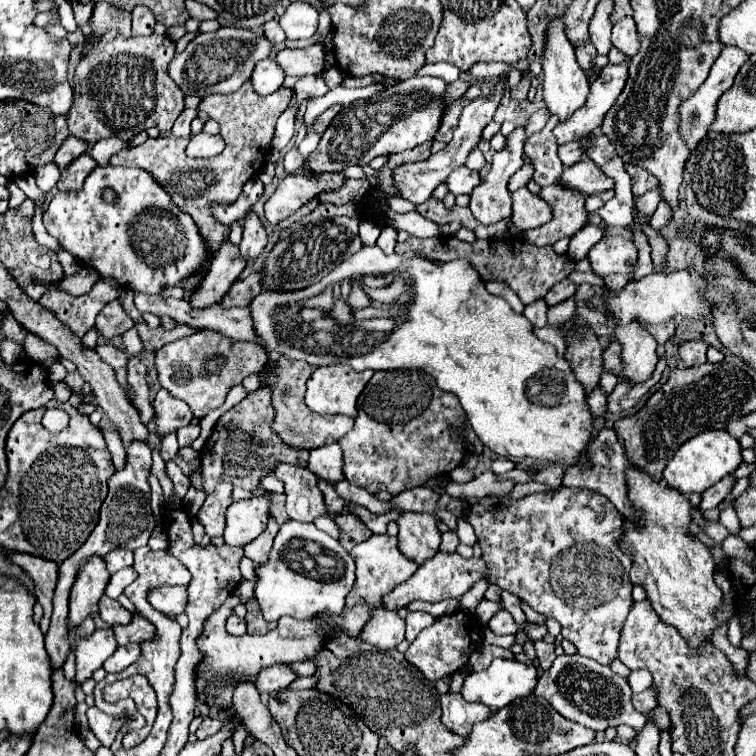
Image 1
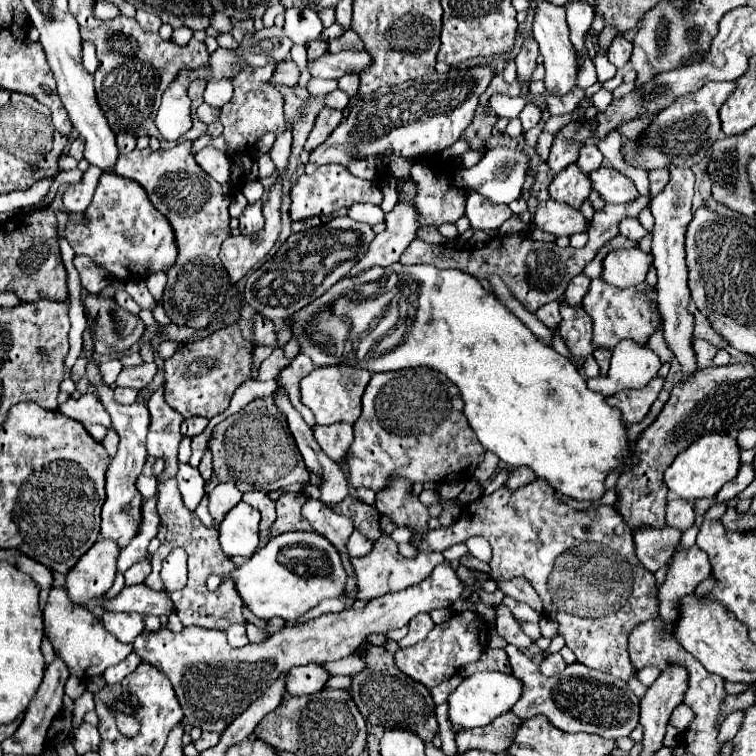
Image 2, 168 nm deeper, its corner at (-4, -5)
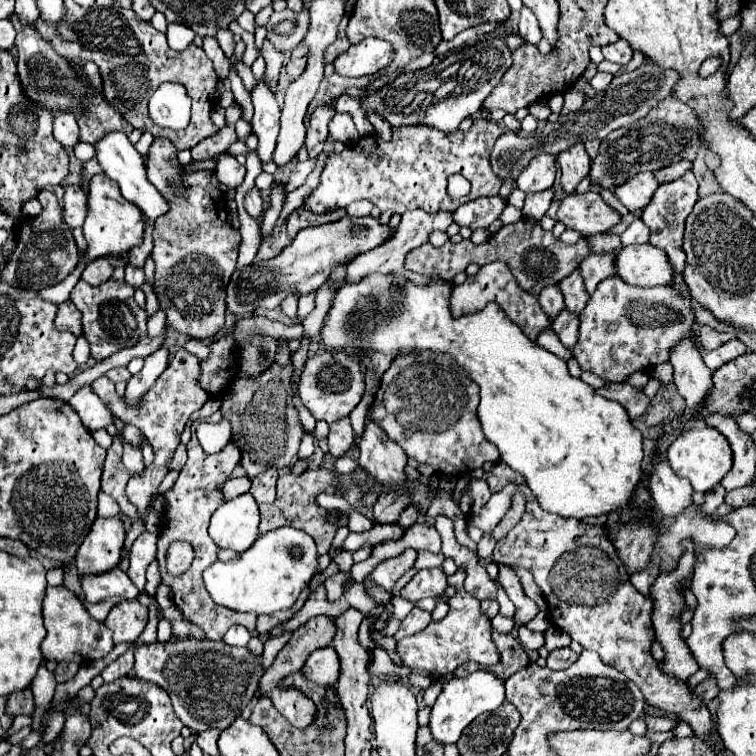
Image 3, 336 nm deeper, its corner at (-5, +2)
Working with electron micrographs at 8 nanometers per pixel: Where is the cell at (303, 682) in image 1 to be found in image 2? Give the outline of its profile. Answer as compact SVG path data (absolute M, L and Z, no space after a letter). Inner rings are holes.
M331 676L327 681L325 688L343 689L346 691L350 690L351 678L349 676Z

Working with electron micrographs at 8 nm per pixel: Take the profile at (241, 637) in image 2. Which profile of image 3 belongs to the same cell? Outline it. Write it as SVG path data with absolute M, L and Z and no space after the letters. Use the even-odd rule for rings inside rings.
M231 626L227 630L227 634L223 636L223 642L229 644L229 646L247 646L249 642L249 630L243 628L243 626Z

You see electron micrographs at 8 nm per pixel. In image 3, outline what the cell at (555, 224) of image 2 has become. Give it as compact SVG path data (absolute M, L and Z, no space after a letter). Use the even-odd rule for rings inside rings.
M597 192L571 194L561 200L561 206L557 210L557 222L581 232L583 236L607 232L615 224L619 224L619 220L621 216L613 208L609 208Z

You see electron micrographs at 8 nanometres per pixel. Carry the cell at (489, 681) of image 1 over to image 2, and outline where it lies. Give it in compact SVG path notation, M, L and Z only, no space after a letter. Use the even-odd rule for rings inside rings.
M474 673L466 677L448 697L448 721L452 725L452 731L458 733L458 729L474 729L474 727L484 727L492 723L498 715L506 713L512 709L512 705L518 701L522 693L520 681L516 681L514 675L506 673Z

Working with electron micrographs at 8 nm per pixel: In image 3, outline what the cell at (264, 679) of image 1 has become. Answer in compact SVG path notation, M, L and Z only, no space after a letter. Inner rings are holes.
M329 646L319 648L307 658L301 672L309 682L315 682L319 686L333 686L339 678L339 658Z

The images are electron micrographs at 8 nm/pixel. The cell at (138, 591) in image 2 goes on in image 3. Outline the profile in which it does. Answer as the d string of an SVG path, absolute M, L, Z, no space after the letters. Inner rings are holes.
M113 568L109 572L97 574L97 576L83 576L81 586L83 586L85 598L89 602L101 602L101 600L111 598L111 596L135 600L139 596L135 584L119 568Z

